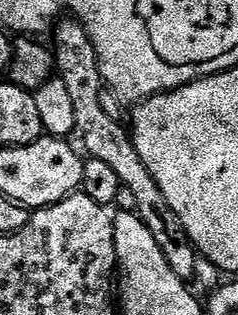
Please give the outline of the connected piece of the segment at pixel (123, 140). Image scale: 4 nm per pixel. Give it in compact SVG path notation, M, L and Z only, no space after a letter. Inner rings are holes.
M63 18L54 25L54 32L53 51L57 79L65 82L65 90L69 90L69 98L73 101L75 132L83 139L82 151L90 158L101 158L101 162L106 162L116 172L120 185L133 190L133 195L137 198L135 212L141 222L149 226L149 234L153 234L157 246L161 246L161 254L165 254L169 270L173 270L177 278L190 281L190 276L195 272L195 260L197 261L195 246L191 243L185 226L181 226L177 214L173 214L169 202L165 202L165 194L161 194L153 174L149 174L145 162L141 162L141 154L137 154L130 131L124 125L122 128L115 121L116 117L105 110L101 102L105 85L103 76L99 73L99 59L85 26L74 18Z

